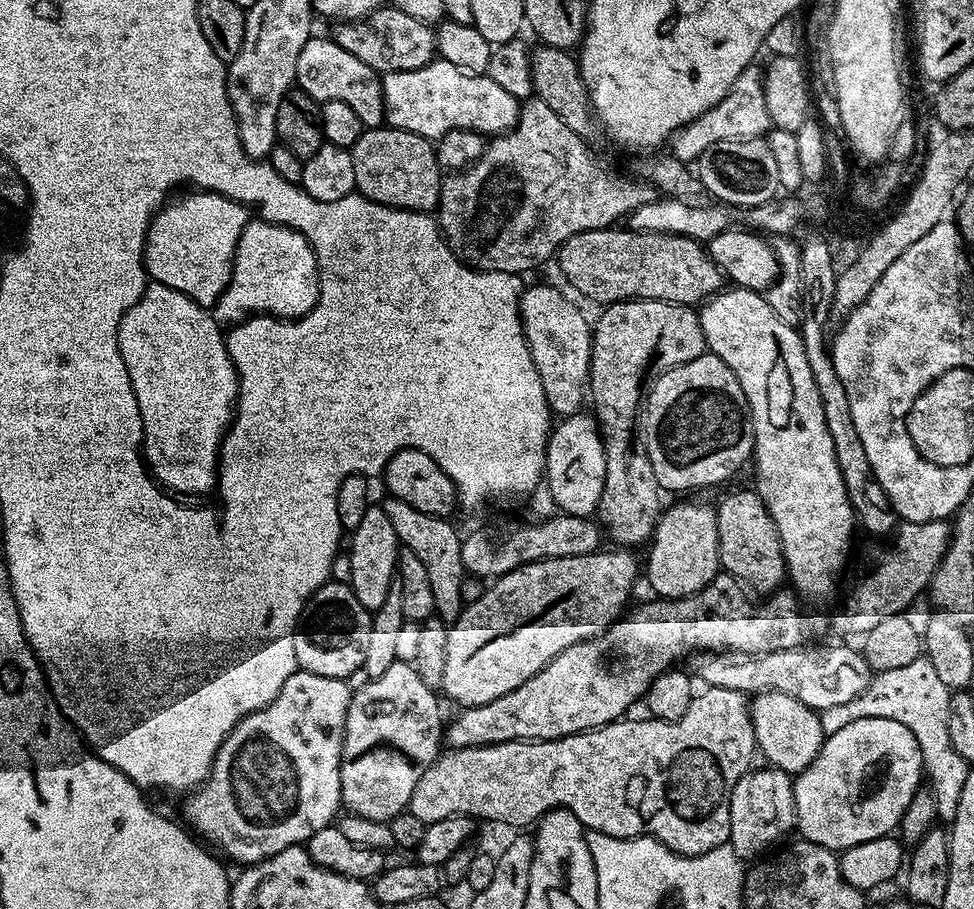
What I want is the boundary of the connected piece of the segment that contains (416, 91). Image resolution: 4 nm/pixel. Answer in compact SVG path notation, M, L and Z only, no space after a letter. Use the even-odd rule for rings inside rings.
M433 58L426 66L418 70L402 70L401 72L385 72L384 81L384 118L387 127L398 130L410 130L419 136L427 136L435 142L442 134L450 130L474 130L485 134L510 132L516 127L516 119L520 113L521 101L516 100L498 82L494 82L487 74L475 76L473 72L458 70L451 62Z

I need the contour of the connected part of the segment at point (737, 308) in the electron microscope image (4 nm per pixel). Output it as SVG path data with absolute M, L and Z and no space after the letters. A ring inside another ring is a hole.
M735 286L717 292L699 309L699 313L707 351L722 358L722 362L734 370L752 411L754 446L751 459L754 464L756 460L754 490L762 498L766 510L770 510L770 518L774 518L774 526L782 542L787 579L790 584L792 580L791 587L801 597L828 596L836 588L832 575L842 571L848 560L848 551L852 548L852 527L855 529L858 521L838 470L834 438L830 438L830 430L826 430L822 398L818 394L818 386L814 386L814 374L810 374L799 331L786 326L786 322L774 314L761 293Z

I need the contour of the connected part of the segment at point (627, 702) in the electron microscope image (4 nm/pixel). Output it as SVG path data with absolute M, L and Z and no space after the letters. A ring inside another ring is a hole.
M718 574L700 592L695 592L689 596L679 596L677 600L652 598L649 604L642 605L633 616L625 615L623 618L617 620L615 624L610 625L607 632L591 640L583 640L566 650L562 650L562 654L558 654L558 658L554 658L541 672L534 674L534 678L522 682L522 686L518 686L518 690L510 690L510 694L502 694L502 698L494 698L494 702L486 702L477 708L465 708L457 711L457 716L449 724L447 721L446 727L443 729L443 743L449 749L473 748L474 746L482 746L483 744L501 744L502 742L510 742L511 740L557 740L558 738L573 736L579 732L592 732L595 728L605 728L606 725L612 724L615 720L627 717L629 715L628 708L634 707L636 700L637 704L643 701L644 695L648 692L650 682L654 682L656 676L661 676L663 672L669 671L673 666L679 665L676 663L679 660L686 659L688 655L690 655L689 657L693 654L743 654L746 656L761 656L762 654L801 647L805 643L803 641L804 635L808 632L808 624L804 621L804 612L800 609L802 600L795 591L784 591L777 590L767 598L761 599L764 600L761 604L755 604L754 601L748 600L749 593L745 591L739 580L735 580L733 576L727 574ZM612 651L621 652L624 655L624 661L621 664L608 664L612 660Z

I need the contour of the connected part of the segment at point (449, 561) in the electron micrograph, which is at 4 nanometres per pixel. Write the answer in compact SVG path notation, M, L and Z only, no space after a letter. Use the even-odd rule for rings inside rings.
M388 498L385 501L382 507L386 518L390 518L390 526L394 526L397 540L403 547L414 550L414 555L422 558L422 566L426 566L426 575L430 577L430 590L434 593L435 615L445 622L455 622L466 607L462 594L466 573L462 566L461 533L456 533L451 519L422 514L422 510L414 510L414 506L401 500Z

